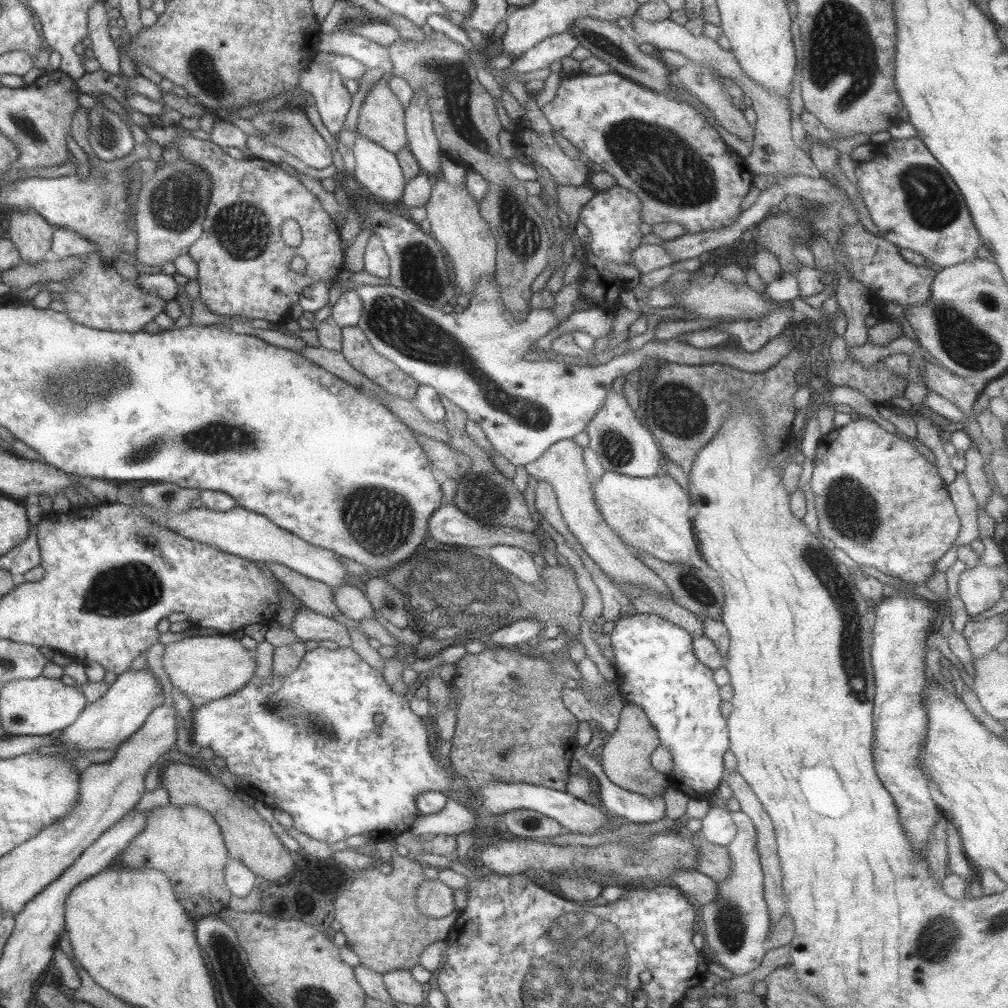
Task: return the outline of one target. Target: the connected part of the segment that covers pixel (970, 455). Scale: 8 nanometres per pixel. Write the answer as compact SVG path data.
M971 441L970 443L971 445L965 451L967 462L964 473L966 473L970 490L978 501L979 508L986 511L986 506L994 490L990 487L986 473L984 473L985 460L982 458L976 442Z

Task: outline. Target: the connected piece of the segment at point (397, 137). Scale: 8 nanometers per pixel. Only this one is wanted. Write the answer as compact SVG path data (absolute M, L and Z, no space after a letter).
M381 78L362 102L355 132L372 143L398 154L408 146L405 108Z

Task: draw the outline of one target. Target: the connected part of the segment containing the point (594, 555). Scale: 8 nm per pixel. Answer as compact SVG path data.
M565 438L555 442L545 450L535 461L525 466L527 474L537 480L547 482L556 493L559 509L561 510L564 522L568 525L570 532L583 546L584 551L596 563L606 576L618 587L624 584L650 588L666 598L673 599L670 589L666 587L662 578L654 571L648 569L640 559L631 554L631 549L613 531L613 528L605 522L600 507L596 504L596 497L593 491L592 478L587 472L587 466L582 456L583 448L573 438Z

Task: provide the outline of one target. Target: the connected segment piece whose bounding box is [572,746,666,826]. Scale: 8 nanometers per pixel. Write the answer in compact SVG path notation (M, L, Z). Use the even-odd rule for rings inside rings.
M577 746L572 758L598 778L601 786L602 808L617 819L636 826L640 823L655 822L666 817L665 799L662 794L657 794L654 798L646 798L636 792L620 788L606 776L603 766L597 763L597 759L593 759L586 753L585 746Z

